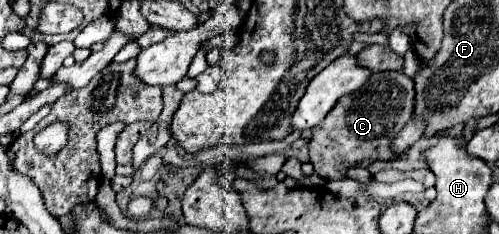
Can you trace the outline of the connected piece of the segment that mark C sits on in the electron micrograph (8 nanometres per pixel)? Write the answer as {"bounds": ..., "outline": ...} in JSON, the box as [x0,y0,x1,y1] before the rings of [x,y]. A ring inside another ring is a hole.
{"bounds":[308,71,416,179],"outline":[[[382,71],[374,73],[360,91],[344,95],[344,99],[324,117],[324,123],[312,129],[308,151],[314,171],[324,179],[346,179],[352,167],[368,167],[376,159],[398,159],[400,155],[394,155],[390,145],[412,119],[416,97],[412,83],[414,81],[402,71]]]}

